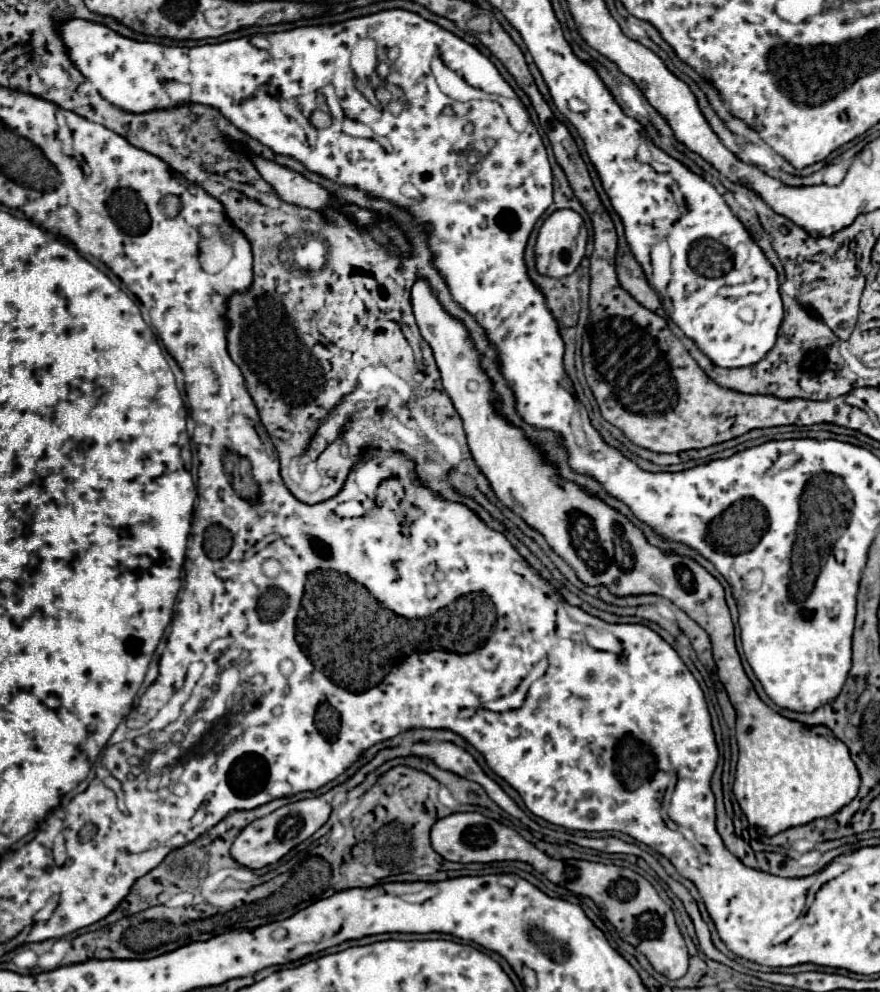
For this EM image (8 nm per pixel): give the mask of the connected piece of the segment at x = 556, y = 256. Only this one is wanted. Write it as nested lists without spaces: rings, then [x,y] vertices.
[[[557,210],[553,212],[541,226],[537,244],[535,244],[535,266],[537,272],[549,278],[565,278],[575,272],[581,258],[585,256],[587,230],[583,226],[583,218],[573,210]]]

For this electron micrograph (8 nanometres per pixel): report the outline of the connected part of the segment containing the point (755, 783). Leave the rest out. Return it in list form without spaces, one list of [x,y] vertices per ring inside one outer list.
[[[425,280],[415,282],[411,304],[421,336],[433,348],[443,386],[463,420],[471,456],[491,482],[497,500],[523,518],[529,528],[543,534],[551,550],[575,570],[583,584],[605,586],[619,598],[641,594],[665,596],[709,634],[719,678],[737,710],[739,762],[733,792],[749,824],[761,828],[765,836],[775,836],[817,818],[829,818],[847,806],[857,796],[861,784],[847,746],[839,738],[833,740],[825,726],[807,728],[787,720],[757,696],[735,648],[735,628],[719,580],[691,558],[663,554],[623,514],[583,492],[577,484],[561,480],[557,470],[543,460],[541,450],[493,410],[497,394],[487,374],[479,368],[479,356],[467,328],[441,308]]]

